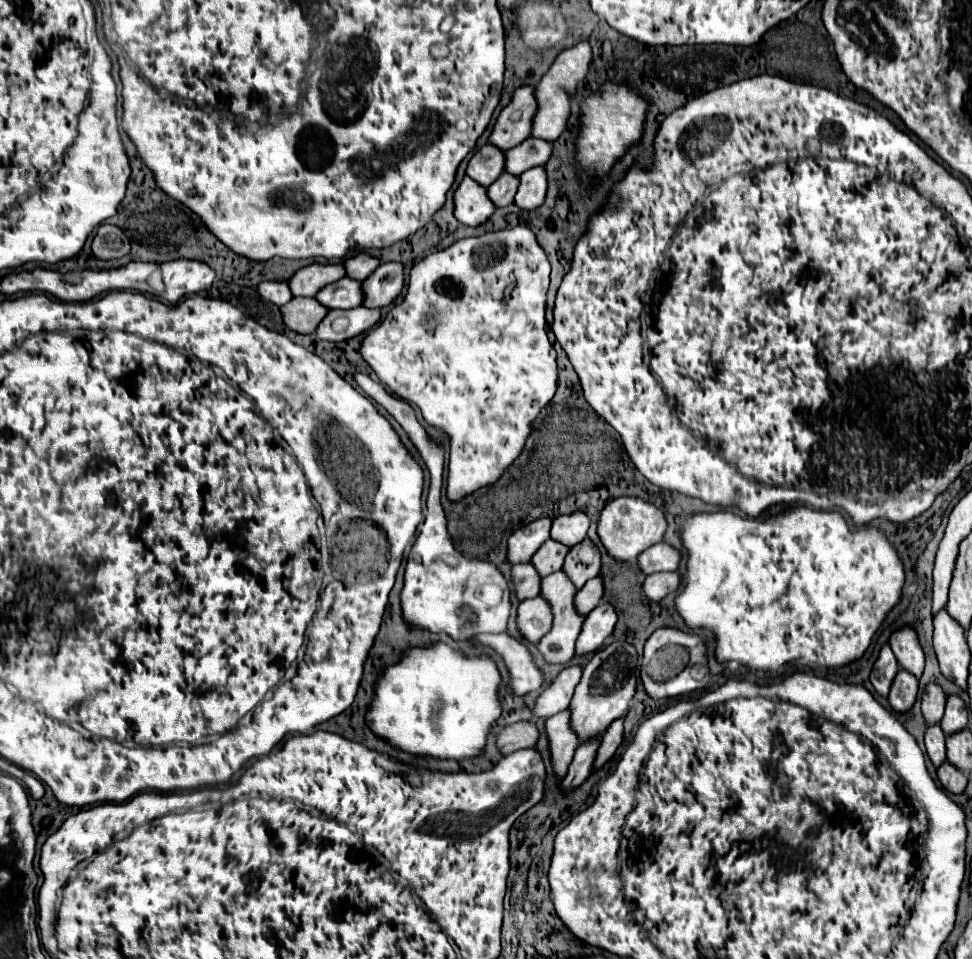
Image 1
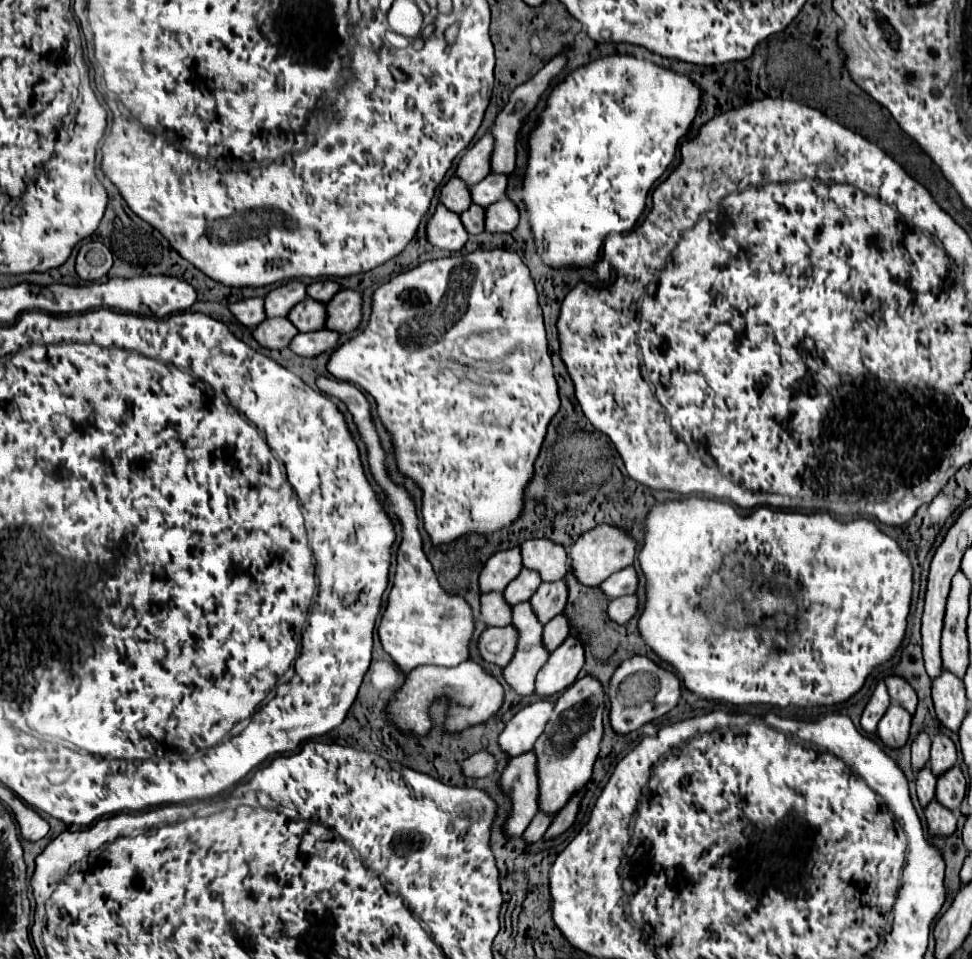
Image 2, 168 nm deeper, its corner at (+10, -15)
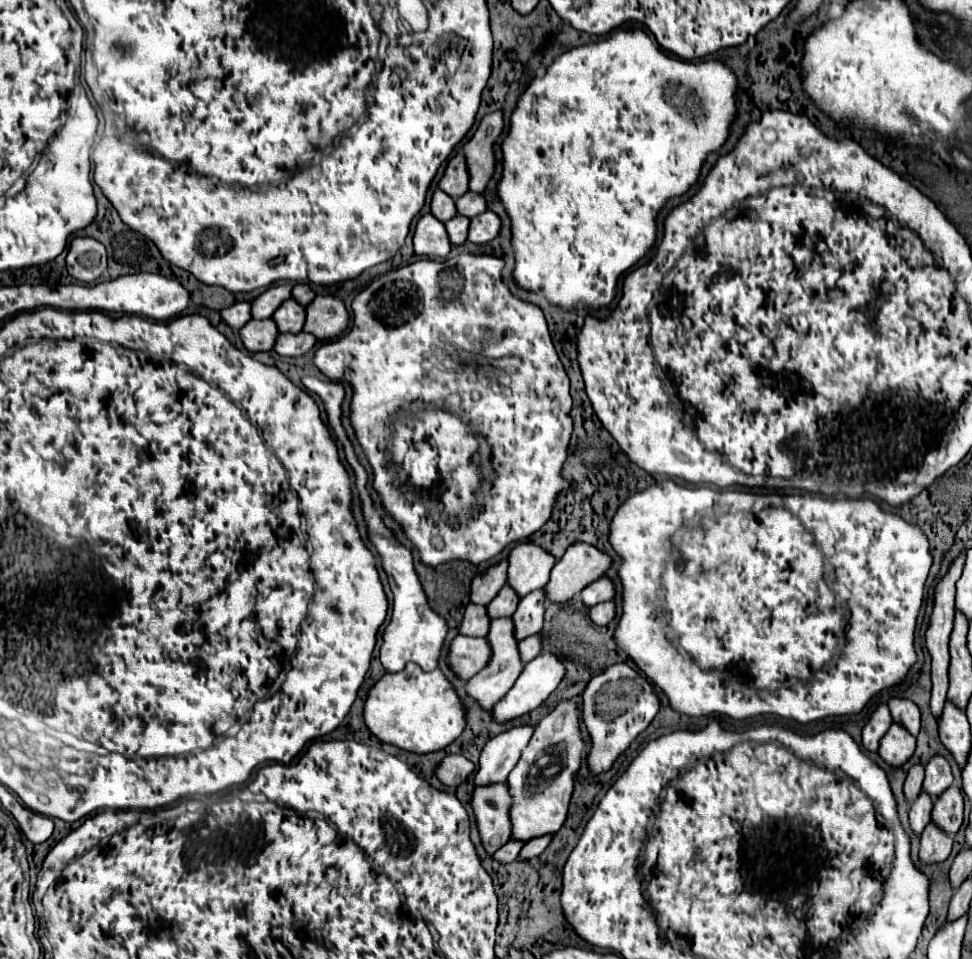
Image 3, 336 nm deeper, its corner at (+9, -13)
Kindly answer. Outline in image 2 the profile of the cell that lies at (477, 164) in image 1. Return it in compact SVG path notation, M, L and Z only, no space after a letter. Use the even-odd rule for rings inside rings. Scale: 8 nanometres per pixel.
M451 177L441 189L441 203L455 213L463 213L473 203L469 199L469 185L463 179Z

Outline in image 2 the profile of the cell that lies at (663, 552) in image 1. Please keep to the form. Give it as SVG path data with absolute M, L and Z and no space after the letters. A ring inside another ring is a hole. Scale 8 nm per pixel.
M625 567L617 573L613 573L609 579L605 579L601 585L605 595L609 597L623 597L623 595L633 595L637 593L637 587L639 587L639 577L637 577L637 571L635 567Z

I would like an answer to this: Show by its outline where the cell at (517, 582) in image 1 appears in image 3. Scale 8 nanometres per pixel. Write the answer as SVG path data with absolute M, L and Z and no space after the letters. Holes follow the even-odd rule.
M470 603L464 611L464 619L458 631L460 635L468 635L468 637L484 637L488 633L488 627L490 627L490 619L486 615L486 607Z

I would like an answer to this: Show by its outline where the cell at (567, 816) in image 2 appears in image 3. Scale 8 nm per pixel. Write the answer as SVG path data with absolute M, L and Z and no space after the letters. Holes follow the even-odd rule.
M544 835L544 837L538 837L538 839L530 839L522 847L518 861L532 861L532 859L536 859L546 849L546 845L550 843L550 839L552 839L552 835Z

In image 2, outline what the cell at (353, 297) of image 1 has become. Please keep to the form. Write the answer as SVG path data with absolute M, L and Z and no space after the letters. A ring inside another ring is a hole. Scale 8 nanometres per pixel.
M305 299L299 305L295 305L289 315L291 323L301 331L317 331L325 327L325 303L317 303L315 299Z

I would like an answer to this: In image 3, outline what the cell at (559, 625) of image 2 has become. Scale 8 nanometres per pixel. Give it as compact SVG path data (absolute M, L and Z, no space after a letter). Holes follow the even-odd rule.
M540 635L526 637L518 643L518 653L522 653L522 663L528 663L534 657L538 657L540 651L542 651L542 637Z

